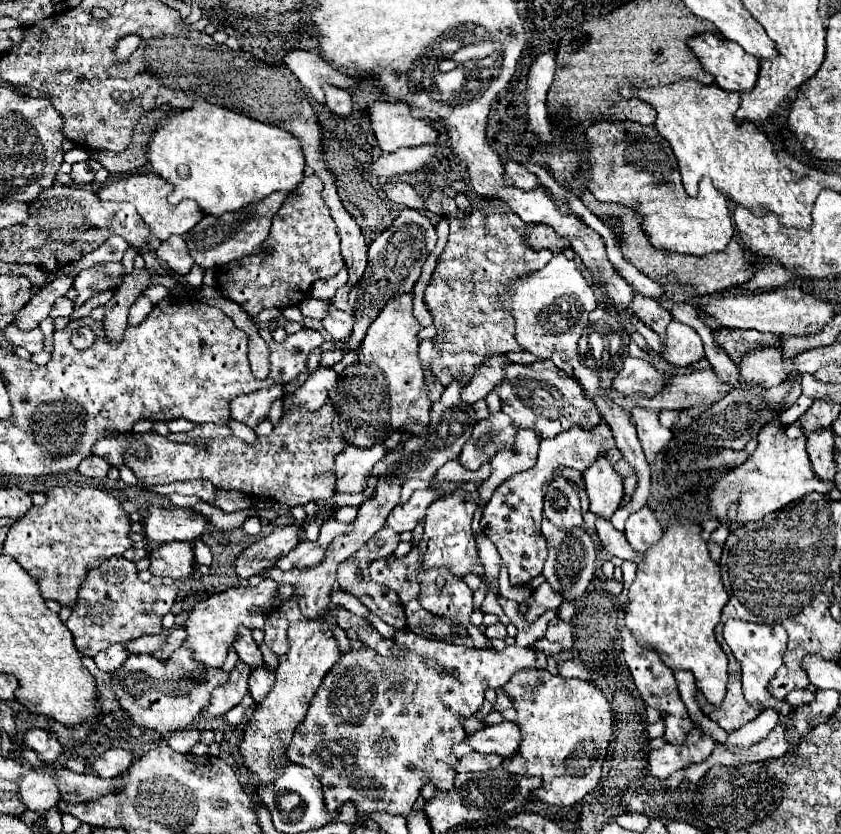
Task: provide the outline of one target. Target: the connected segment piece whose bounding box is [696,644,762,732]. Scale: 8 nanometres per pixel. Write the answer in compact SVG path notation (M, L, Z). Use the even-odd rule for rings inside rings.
M722 644L722 646L724 646L724 652L726 652L726 656L730 660L730 664L728 664L730 680L728 680L726 696L724 696L720 706L714 706L706 698L702 698L700 690L696 690L696 700L698 700L700 710L710 720L714 720L726 732L732 732L732 730L738 730L740 726L756 720L756 716L762 712L762 708L754 708L752 704L746 704L746 700L742 696L742 686L740 686L740 664L734 658L734 654L730 652L730 648L726 644Z

